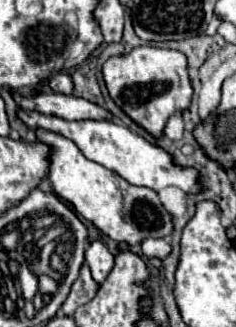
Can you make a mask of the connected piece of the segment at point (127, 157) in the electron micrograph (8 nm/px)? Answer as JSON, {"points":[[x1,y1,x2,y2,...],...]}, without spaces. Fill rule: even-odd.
{"points":[[17,108,17,116,31,130,47,130,47,132,55,132,55,134,61,134,61,136,73,140,89,160,113,170,115,174,125,178,129,184,145,186,145,188,151,188,155,192,159,192,167,186,177,186,187,194,203,192,203,186,201,186,201,180,199,180,201,174,195,168,185,168,185,166,175,164,173,156,167,150,163,150,157,144,147,142,143,136,133,134,129,128,125,128,121,124,107,122,107,120,67,122,63,118,45,116,45,114,23,110,23,108]]}

